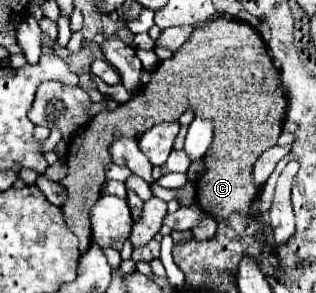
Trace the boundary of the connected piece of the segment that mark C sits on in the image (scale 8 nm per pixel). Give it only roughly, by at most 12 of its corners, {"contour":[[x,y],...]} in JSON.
{"contour":[[217,18],[69,142],[61,206],[91,244],[111,142],[213,120],[197,202],[249,214],[287,96],[267,44]]}

